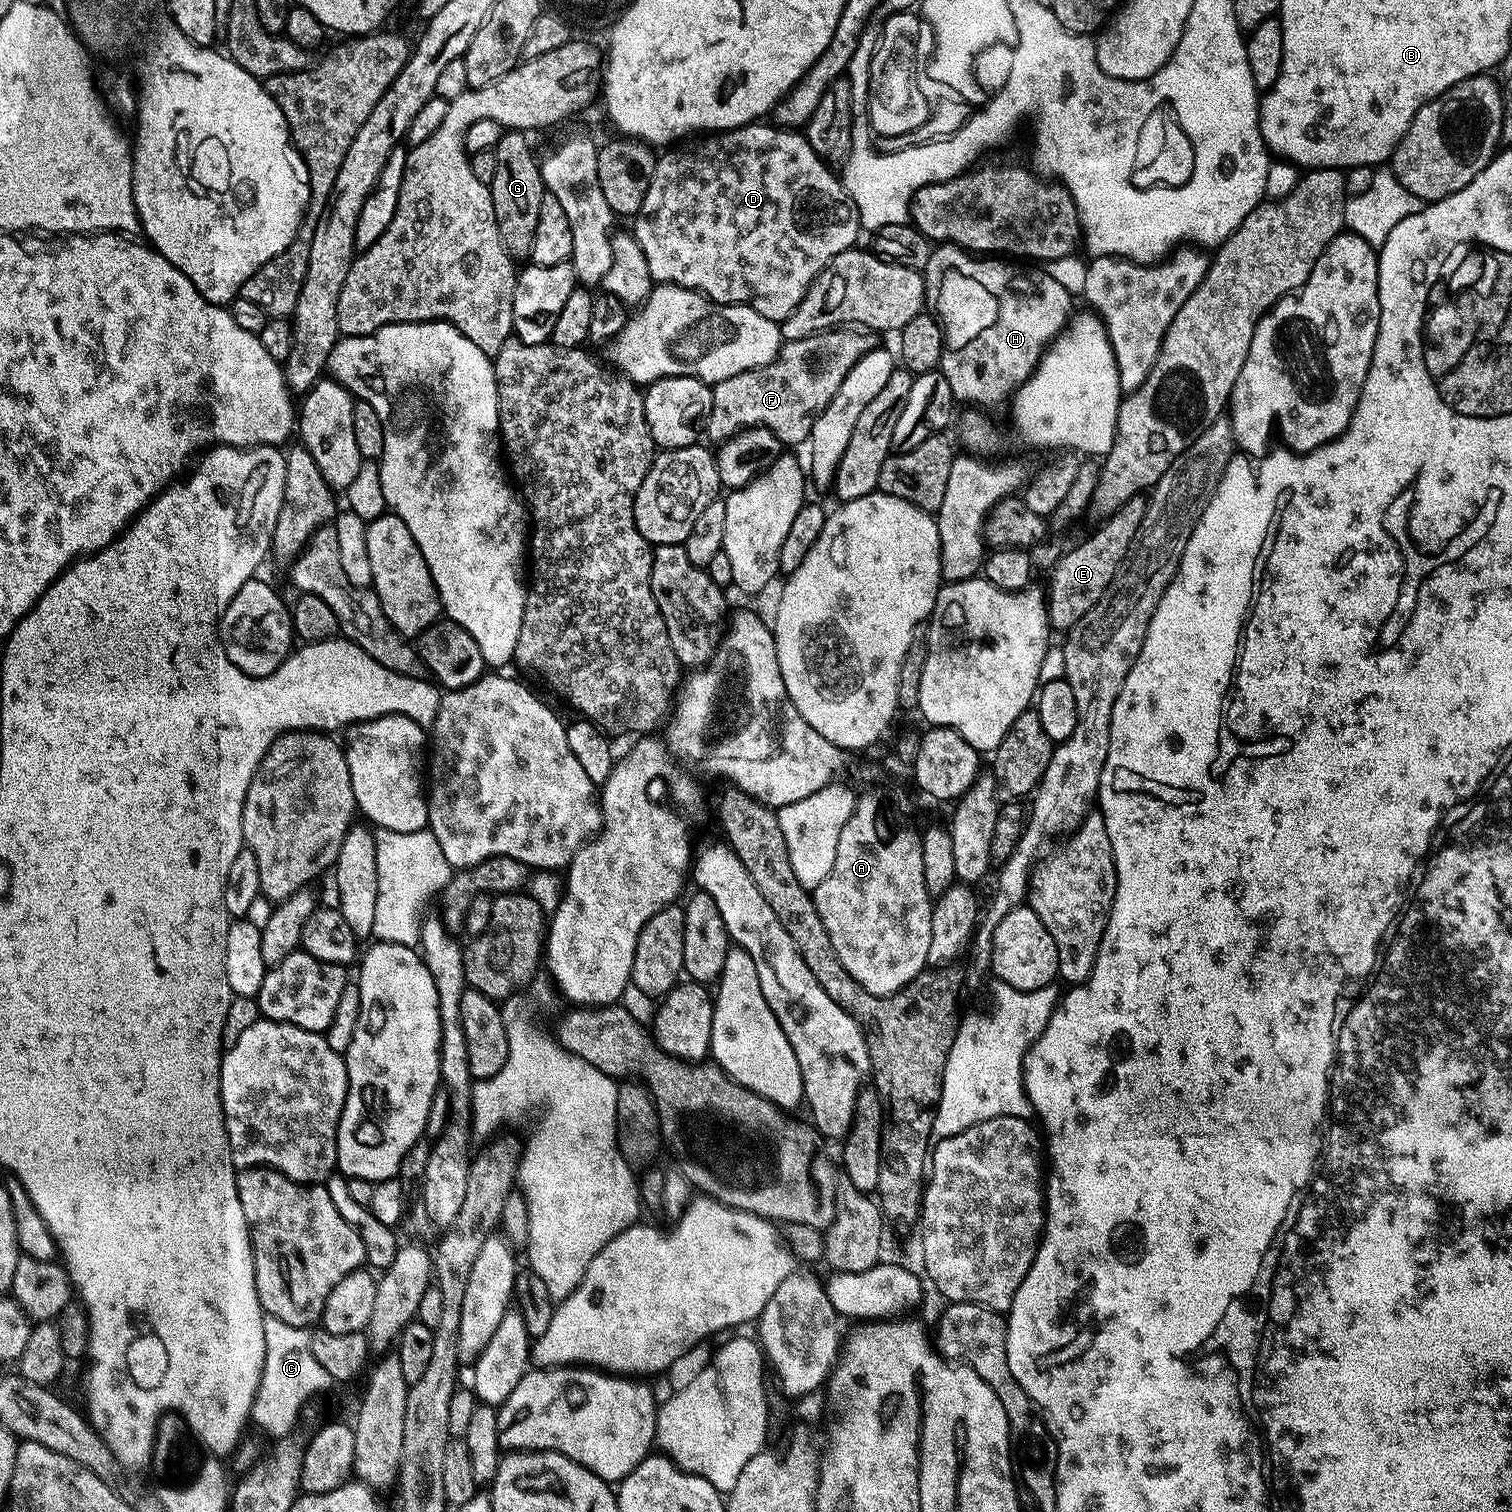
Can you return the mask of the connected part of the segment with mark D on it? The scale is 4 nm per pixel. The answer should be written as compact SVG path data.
M768 122L747 124L719 134L708 134L697 139L700 140L697 144L685 143L683 146L665 151L668 153L664 157L661 155L656 161L656 169L646 190L641 210L634 217L636 223L634 235L638 246L642 246L642 254L646 254L646 266L650 266L650 274L656 284L677 284L701 292L715 304L748 304L754 310L758 310L762 318L779 322L794 314L802 298L806 298L806 290L810 290L810 286L816 281L821 270L838 254L853 247L857 243L856 239L862 235L862 229L860 211L854 206L850 194L844 189L843 179L837 173L835 176L832 173L835 171L812 149L807 135L800 130L764 123Z

